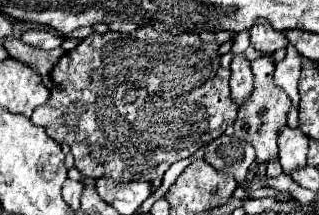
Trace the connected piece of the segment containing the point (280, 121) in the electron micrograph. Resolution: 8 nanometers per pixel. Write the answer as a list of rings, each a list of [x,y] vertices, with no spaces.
[[[259,57],[259,59],[251,61],[251,69],[253,69],[253,75],[255,75],[255,89],[253,89],[251,101],[247,101],[249,105],[239,109],[239,115],[233,123],[235,135],[239,139],[247,141],[255,149],[255,153],[257,153],[255,161],[259,165],[269,165],[269,163],[279,159],[277,137],[279,137],[279,131],[287,125],[287,113],[289,113],[292,105],[291,99],[285,95],[285,91],[275,85],[273,67],[275,65],[273,65],[271,57]]]

